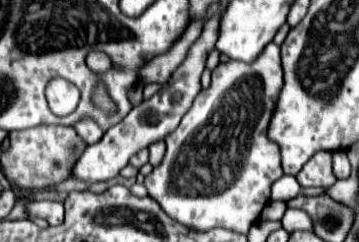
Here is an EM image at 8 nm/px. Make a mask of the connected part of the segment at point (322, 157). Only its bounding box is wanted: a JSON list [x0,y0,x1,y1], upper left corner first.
[297,152,337,186]

